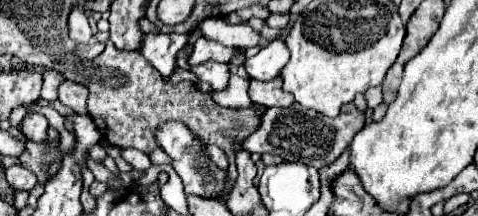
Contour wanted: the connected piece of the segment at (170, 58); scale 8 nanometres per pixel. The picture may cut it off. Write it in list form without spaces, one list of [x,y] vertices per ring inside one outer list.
[[[144,34],[142,38],[142,48],[138,50],[162,76],[170,76],[172,70],[176,68],[176,54],[178,50],[188,42],[190,34]]]

